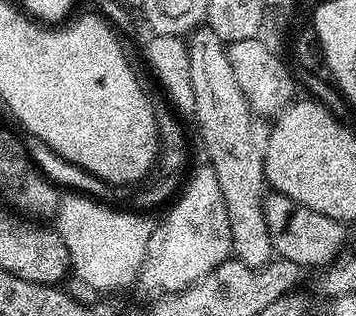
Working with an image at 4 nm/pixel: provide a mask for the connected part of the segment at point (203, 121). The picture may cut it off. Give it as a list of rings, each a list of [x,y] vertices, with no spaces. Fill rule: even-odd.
[[[203,24],[186,39],[189,48],[189,77],[193,80],[195,113],[193,121],[199,125],[203,146],[207,149],[210,169],[215,171],[217,184],[221,184],[221,196],[225,200],[225,212],[229,212],[231,248],[236,259],[254,268],[262,267],[273,258],[269,228],[265,224],[263,200],[268,189],[265,176],[268,131],[263,130],[260,119],[251,111],[237,76],[229,65],[227,47]]]

